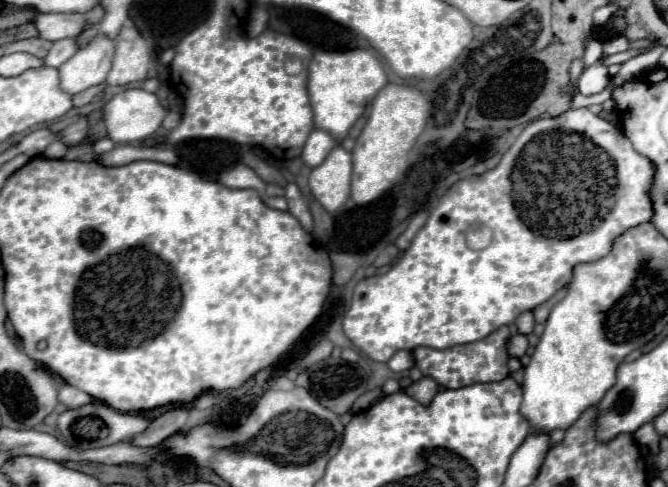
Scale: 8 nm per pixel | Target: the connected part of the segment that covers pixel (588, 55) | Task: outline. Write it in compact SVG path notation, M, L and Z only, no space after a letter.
M591 40L584 53L584 69L596 62L602 55L603 43L599 40Z

